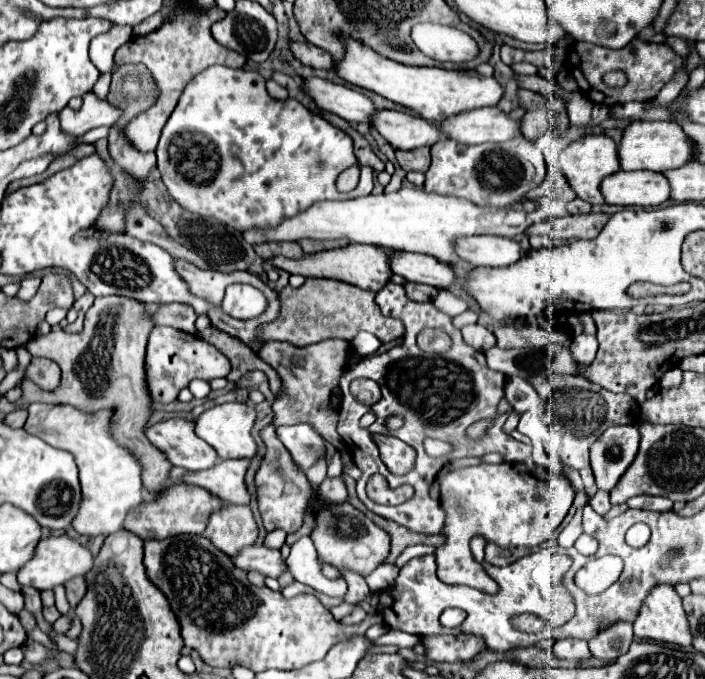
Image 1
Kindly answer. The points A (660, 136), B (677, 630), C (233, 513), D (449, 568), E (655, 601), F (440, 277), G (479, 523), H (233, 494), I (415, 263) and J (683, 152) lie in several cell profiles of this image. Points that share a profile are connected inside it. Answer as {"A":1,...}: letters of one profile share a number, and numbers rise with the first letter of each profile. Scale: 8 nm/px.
{"A":1,"B":2,"C":3,"D":4,"E":2,"F":5,"G":4,"H":6,"I":5,"J":1}

